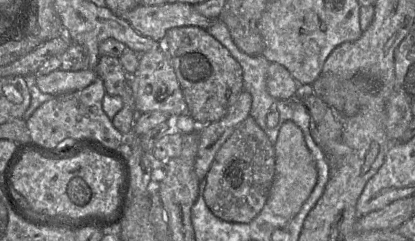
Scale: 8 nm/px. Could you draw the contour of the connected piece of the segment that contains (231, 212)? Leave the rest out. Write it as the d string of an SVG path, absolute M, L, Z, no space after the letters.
M250 115L221 146L206 176L204 199L218 218L250 223L261 212L275 177L275 145Z

